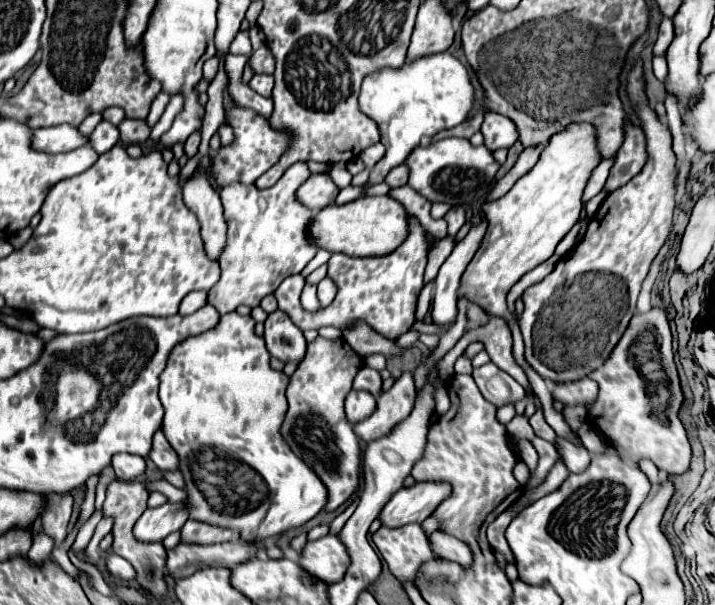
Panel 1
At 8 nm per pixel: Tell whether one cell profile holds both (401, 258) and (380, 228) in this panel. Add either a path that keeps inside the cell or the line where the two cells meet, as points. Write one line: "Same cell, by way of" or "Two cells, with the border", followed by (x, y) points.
Two cells, with the border (333, 254), (341, 253), (350, 257), (361, 258), (381, 257), (392, 254), (408, 237), (411, 216)

